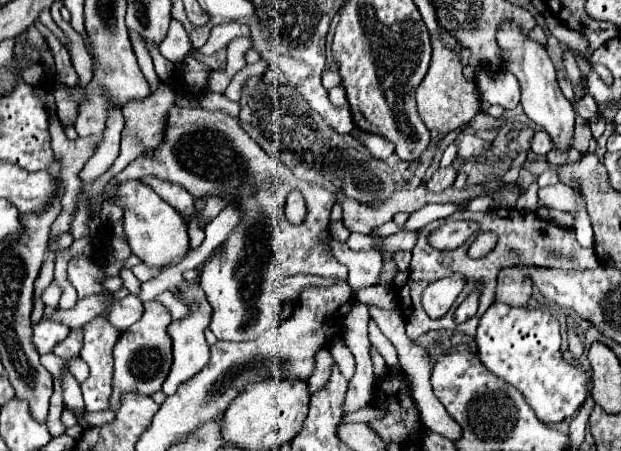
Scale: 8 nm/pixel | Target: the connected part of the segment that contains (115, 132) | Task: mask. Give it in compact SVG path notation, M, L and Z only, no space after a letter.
M110 117L110 121L106 123L106 137L102 139L94 157L90 157L88 163L84 165L84 169L80 171L82 185L90 183L92 179L96 179L98 175L102 175L104 171L110 169L110 165L118 157L122 129L124 129L124 117Z

